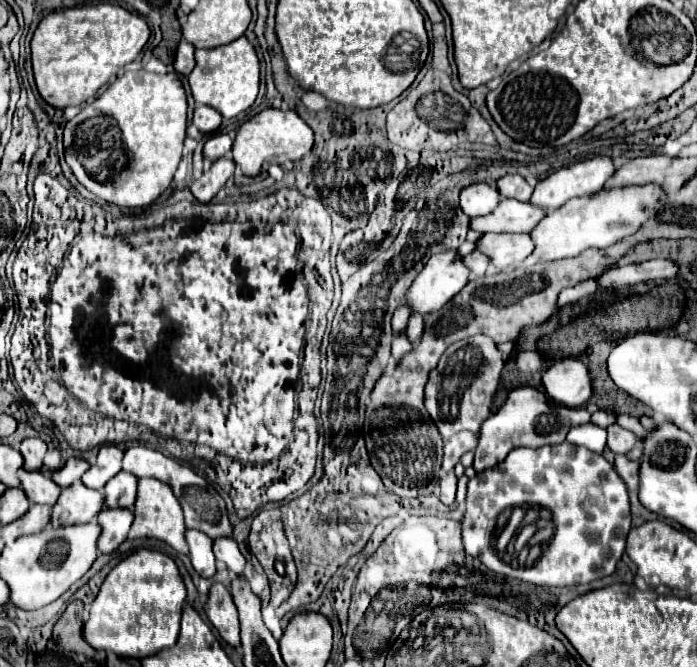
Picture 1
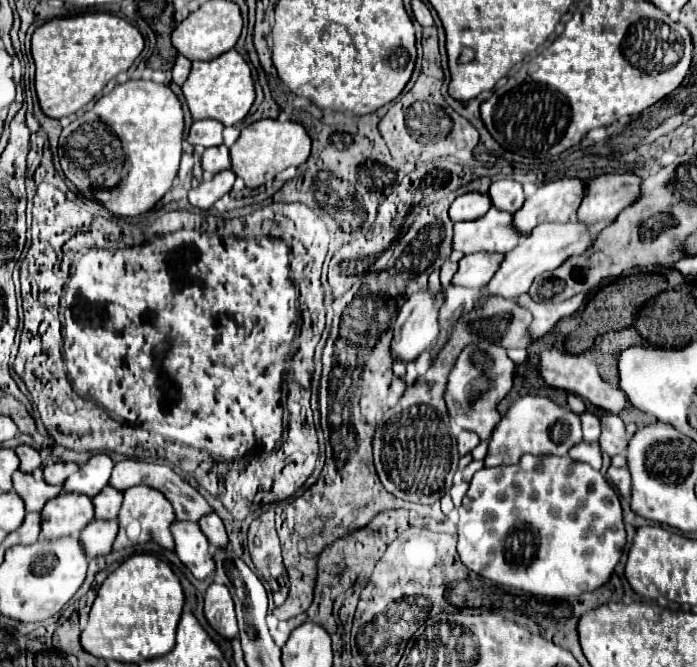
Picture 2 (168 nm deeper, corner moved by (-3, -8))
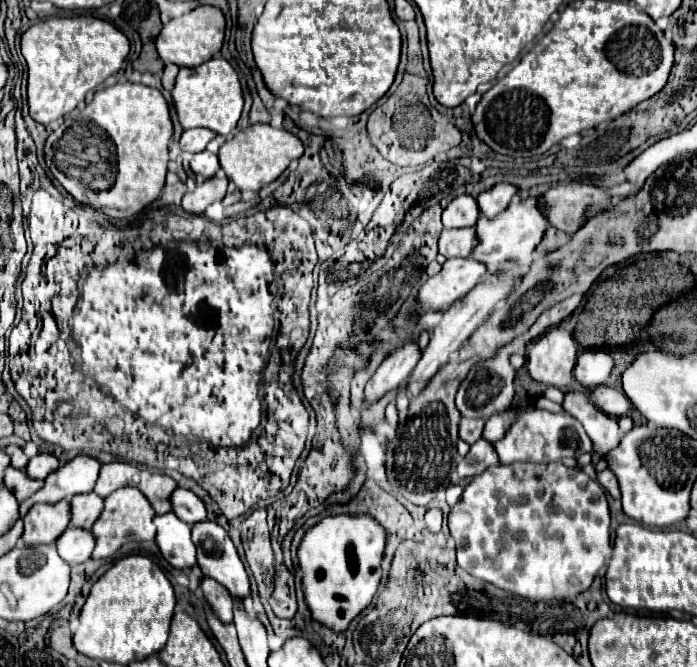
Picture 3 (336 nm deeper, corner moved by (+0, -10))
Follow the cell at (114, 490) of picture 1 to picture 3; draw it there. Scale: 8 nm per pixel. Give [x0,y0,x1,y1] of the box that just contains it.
[71,492,103,530]

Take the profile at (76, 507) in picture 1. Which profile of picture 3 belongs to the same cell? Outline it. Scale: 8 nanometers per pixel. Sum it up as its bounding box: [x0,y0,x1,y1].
[23,500,71,546]

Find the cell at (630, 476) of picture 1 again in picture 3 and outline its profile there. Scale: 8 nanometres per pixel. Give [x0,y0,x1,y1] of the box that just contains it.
[597,468,621,500]

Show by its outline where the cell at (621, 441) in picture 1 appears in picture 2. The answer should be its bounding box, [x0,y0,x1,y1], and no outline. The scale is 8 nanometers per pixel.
[600,414,628,456]

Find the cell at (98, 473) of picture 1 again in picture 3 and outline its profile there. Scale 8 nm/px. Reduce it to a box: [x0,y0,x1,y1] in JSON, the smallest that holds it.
[19,454,101,516]

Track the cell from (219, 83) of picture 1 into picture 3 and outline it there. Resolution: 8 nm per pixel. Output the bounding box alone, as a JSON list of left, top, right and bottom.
[171,56,243,136]

